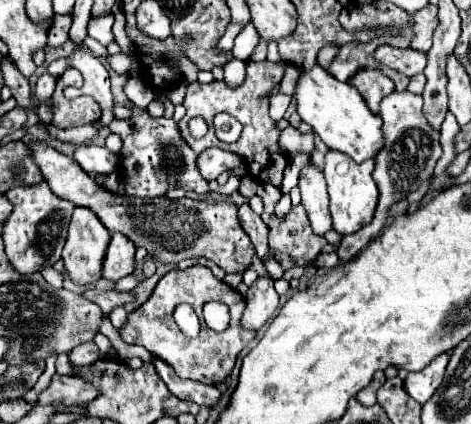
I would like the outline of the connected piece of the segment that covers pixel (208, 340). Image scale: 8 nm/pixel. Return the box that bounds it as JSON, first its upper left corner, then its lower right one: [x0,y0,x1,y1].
[119,266,255,384]

